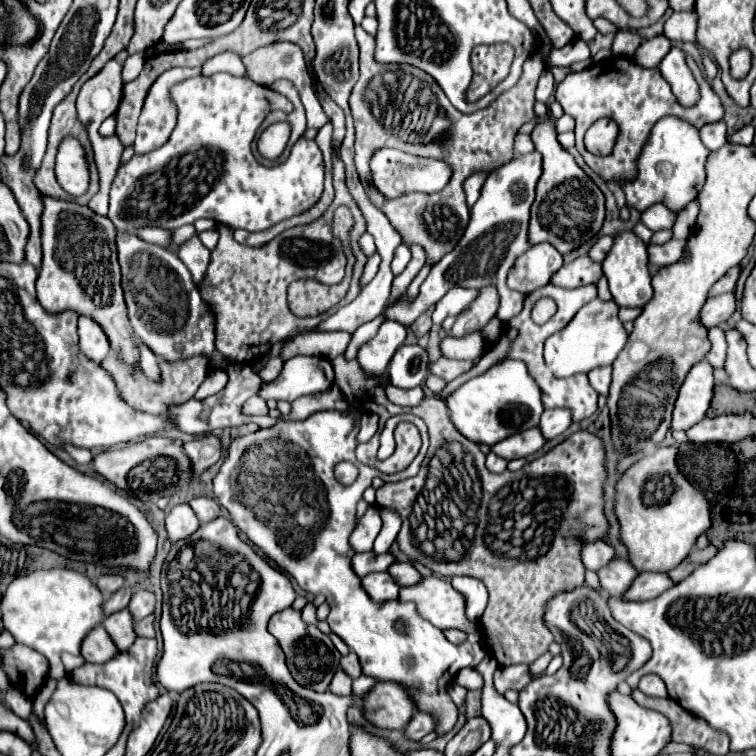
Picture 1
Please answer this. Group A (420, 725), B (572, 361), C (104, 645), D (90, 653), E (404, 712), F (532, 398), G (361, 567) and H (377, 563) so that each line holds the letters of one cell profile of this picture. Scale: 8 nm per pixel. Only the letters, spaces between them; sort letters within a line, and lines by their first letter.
A
B
C D
E
F
G H

